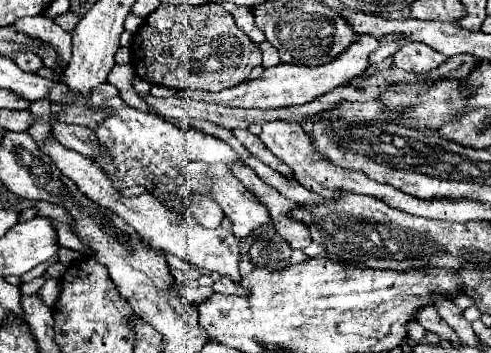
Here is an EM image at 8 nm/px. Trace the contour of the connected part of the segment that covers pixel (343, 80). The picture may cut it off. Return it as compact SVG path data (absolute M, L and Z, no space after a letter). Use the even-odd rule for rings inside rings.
M356 35L354 43L350 43L346 47L346 51L342 51L342 55L338 55L336 59L332 59L326 65L318 65L318 67L304 67L298 63L280 63L274 65L270 69L264 69L264 73L252 81L240 83L236 87L218 91L218 93L210 93L210 91L200 91L200 89L180 89L176 91L176 95L180 97L188 97L194 101L206 101L206 103L220 103L226 107L256 107L256 109L278 109L278 107L290 107L290 105L304 105L310 103L314 99L318 99L320 95L332 91L334 87L346 85L350 83L354 77L360 77L366 73L368 65L370 65L370 53L376 51L380 47L380 39L374 35Z

